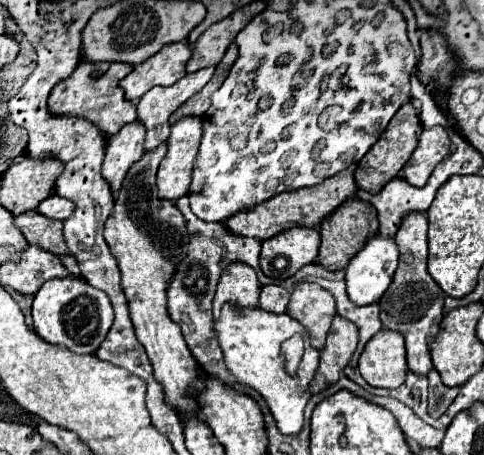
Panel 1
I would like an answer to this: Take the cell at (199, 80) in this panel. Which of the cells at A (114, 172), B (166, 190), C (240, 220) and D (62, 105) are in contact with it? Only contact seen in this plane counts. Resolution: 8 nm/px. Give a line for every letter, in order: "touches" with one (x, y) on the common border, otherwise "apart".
A: touches (144, 133)
B: touches (170, 133)
C: apart
D: touches (136, 111)

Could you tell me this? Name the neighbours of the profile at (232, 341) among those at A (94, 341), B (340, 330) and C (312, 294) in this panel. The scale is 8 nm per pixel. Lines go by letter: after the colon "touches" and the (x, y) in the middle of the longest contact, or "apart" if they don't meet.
A: apart
B: touches (315, 375)
C: touches (306, 329)

